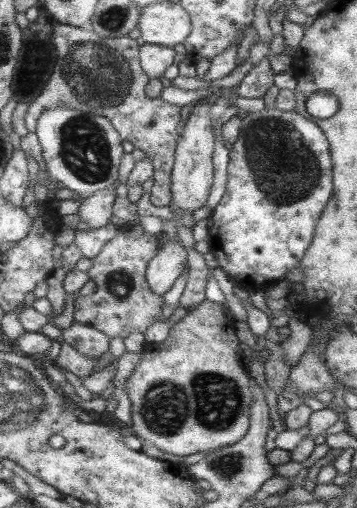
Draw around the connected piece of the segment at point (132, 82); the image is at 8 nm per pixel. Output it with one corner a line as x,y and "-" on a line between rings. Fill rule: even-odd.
57,23
54,26
53,33
53,42
55,42
55,46
57,46
57,52
59,52
59,62
57,62
57,68
53,71
53,76
51,77
51,82
47,84
47,90
31,104
31,108
29,108
26,117
26,124
29,132
37,133
39,119
43,117
43,114
46,110
53,108
54,106
68,106
68,108
72,108
73,110
80,110
83,113
91,113
93,115
105,116
107,119
111,120
113,127
120,133
120,136
123,140
131,143
135,148
139,148
139,150
143,150
145,152
146,157
149,157
151,161
153,161
154,169
154,185
150,191
152,195
153,204
158,206
158,208
170,208
171,204
173,204
173,192
172,192
172,177
174,167
176,166
176,155
177,148
180,142
180,134
182,131
179,122
181,122
181,107
178,105
169,104
169,102
163,101
160,97
158,99
151,98
147,93
148,84
150,83
150,76
144,71
142,67
142,62
140,61
140,50
142,46
139,46
139,42
137,40
132,39
131,37
121,37
121,38
103,38
103,36
99,36
98,32
95,32
91,27
79,28
76,29
74,26

